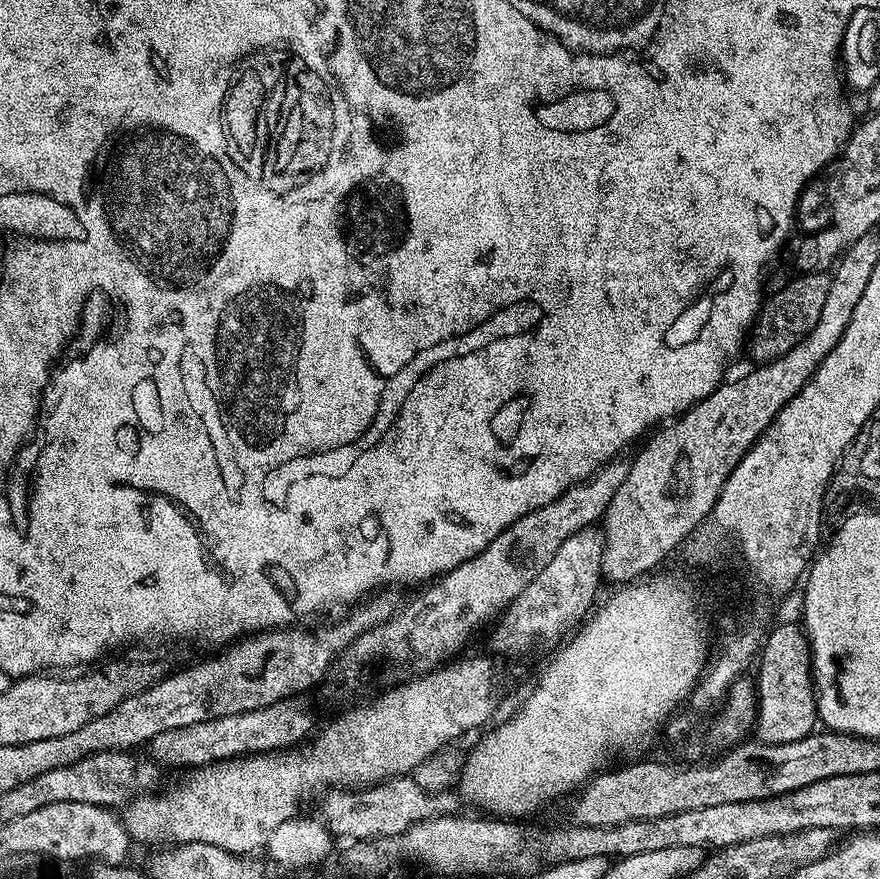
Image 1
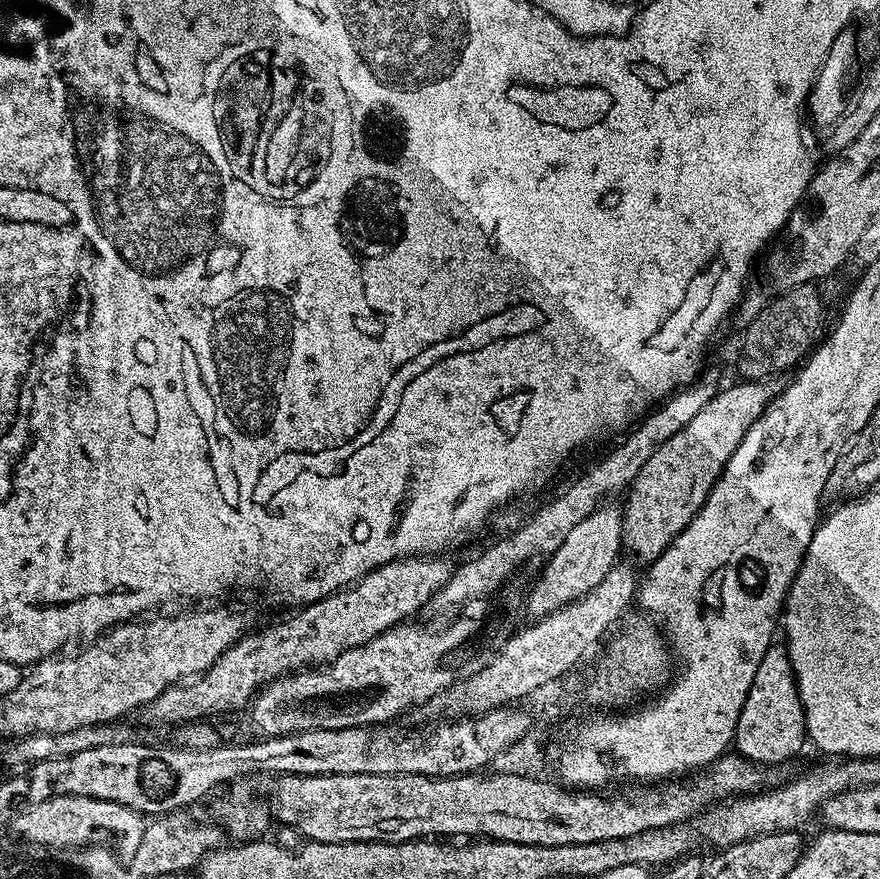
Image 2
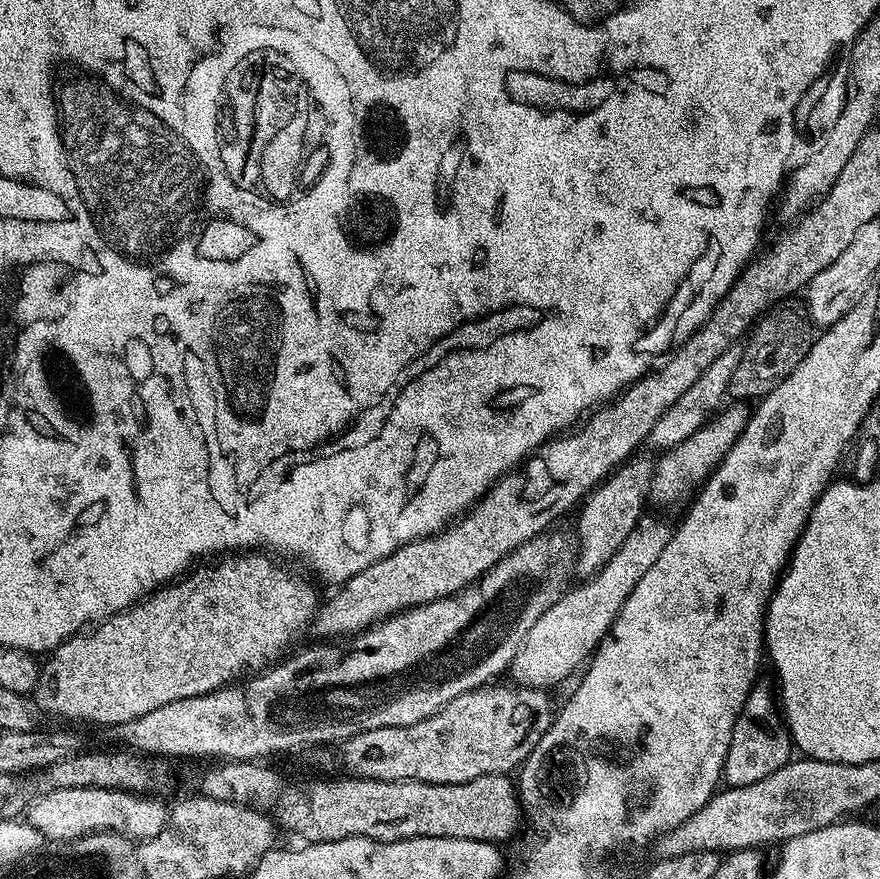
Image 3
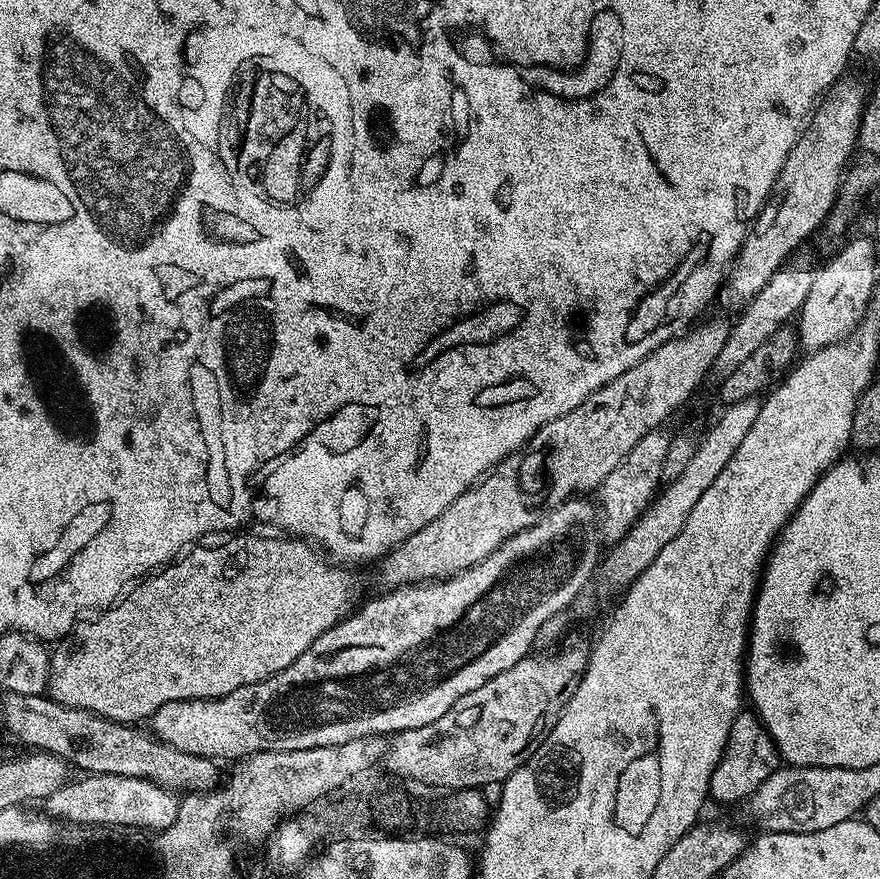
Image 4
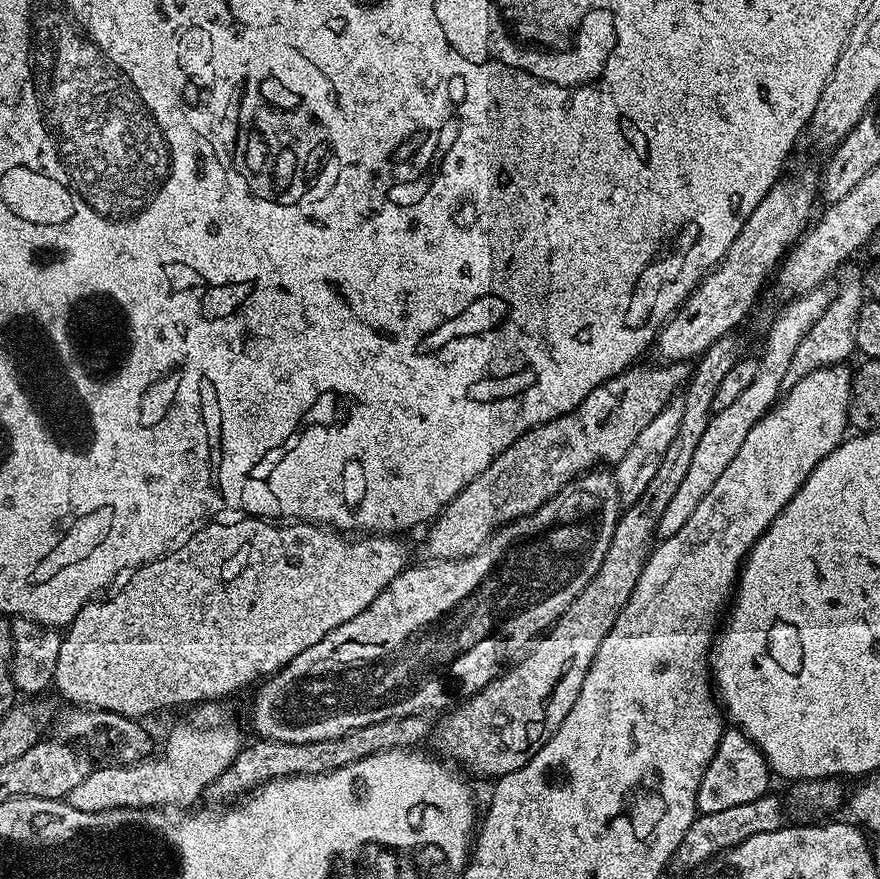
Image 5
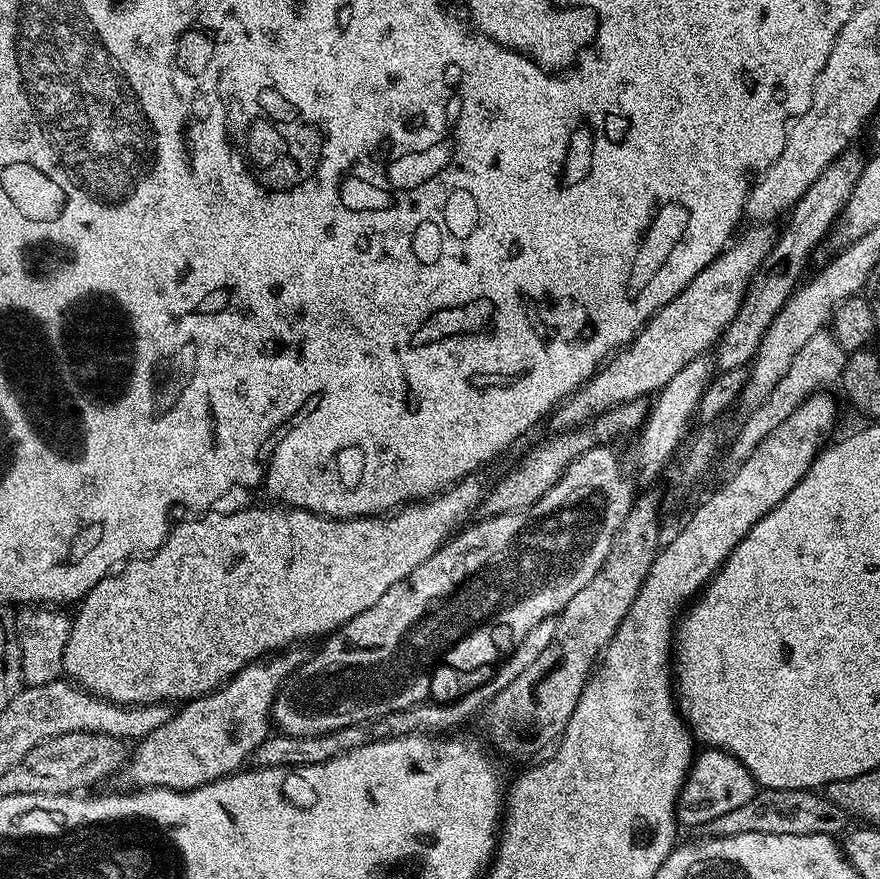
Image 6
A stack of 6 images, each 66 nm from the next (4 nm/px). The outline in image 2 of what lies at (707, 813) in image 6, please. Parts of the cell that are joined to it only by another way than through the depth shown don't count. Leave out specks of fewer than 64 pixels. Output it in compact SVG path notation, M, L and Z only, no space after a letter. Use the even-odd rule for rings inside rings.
M774 646L766 650L758 671L754 673L754 682L750 682L750 694L746 694L742 714L738 714L734 748L739 755L755 764L780 766L783 760L798 755L804 744L806 745L804 707L796 685L796 675L787 647Z

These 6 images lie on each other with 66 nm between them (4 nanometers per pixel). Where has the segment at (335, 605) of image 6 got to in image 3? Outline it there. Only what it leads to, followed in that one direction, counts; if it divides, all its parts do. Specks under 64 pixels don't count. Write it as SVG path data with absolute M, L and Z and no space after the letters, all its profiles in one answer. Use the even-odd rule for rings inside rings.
M244 550L239 554L221 555L217 559L220 560L217 564L212 564L209 568L193 567L183 578L157 588L155 592L145 596L131 608L125 608L123 612L115 612L108 619L99 621L91 629L93 632L89 636L77 634L65 640L64 643L53 648L47 659L43 661L34 693L35 707L39 711L41 708L42 711L49 712L52 716L61 716L64 720L85 720L88 724L100 724L99 726L130 722L130 718L142 718L142 714L150 714L150 710L158 710L158 706L166 706L170 702L191 696L205 696L208 692L216 692L219 688L231 685L249 674L259 673L275 665L289 651L287 648L303 634L304 628L306 632L311 625L318 607L318 599L316 600L315 590L298 573L275 564L271 559L275 560L271 555L260 550Z

